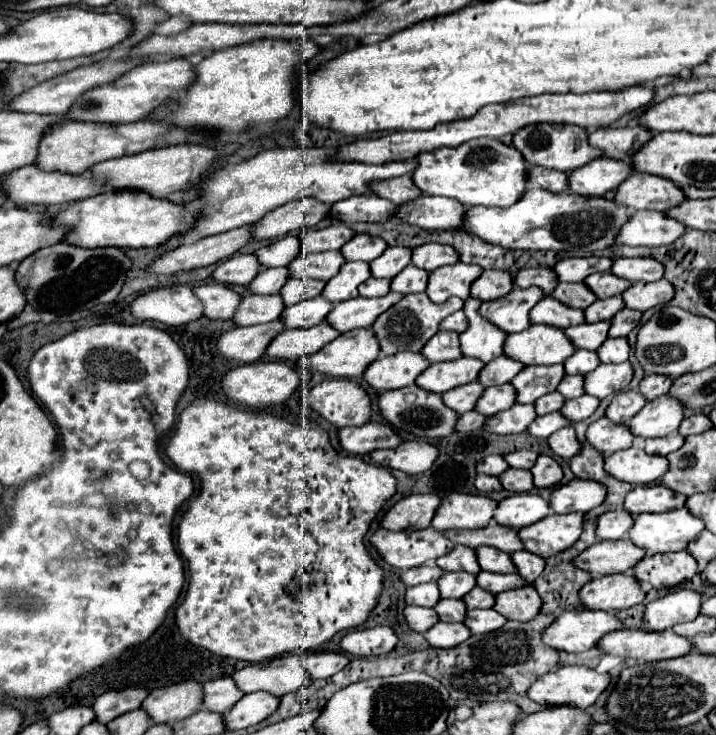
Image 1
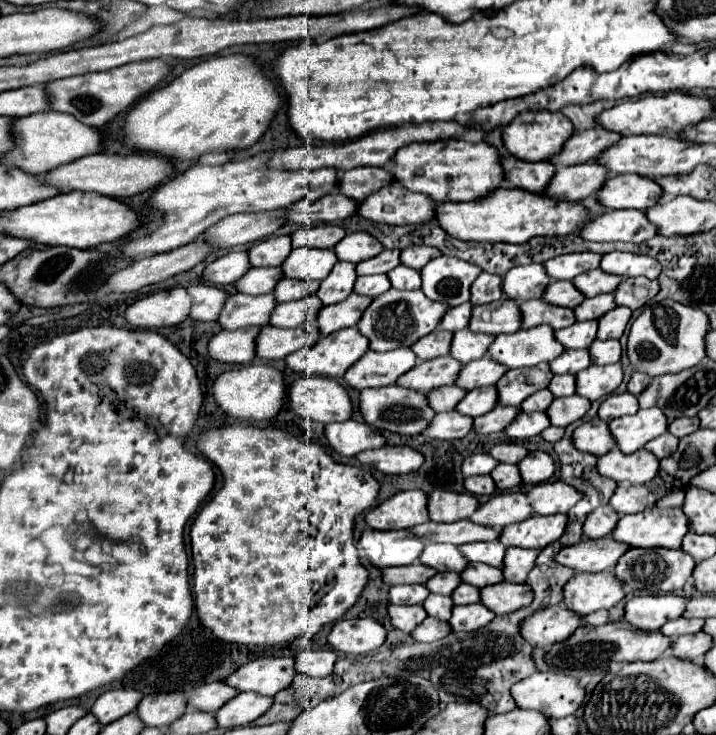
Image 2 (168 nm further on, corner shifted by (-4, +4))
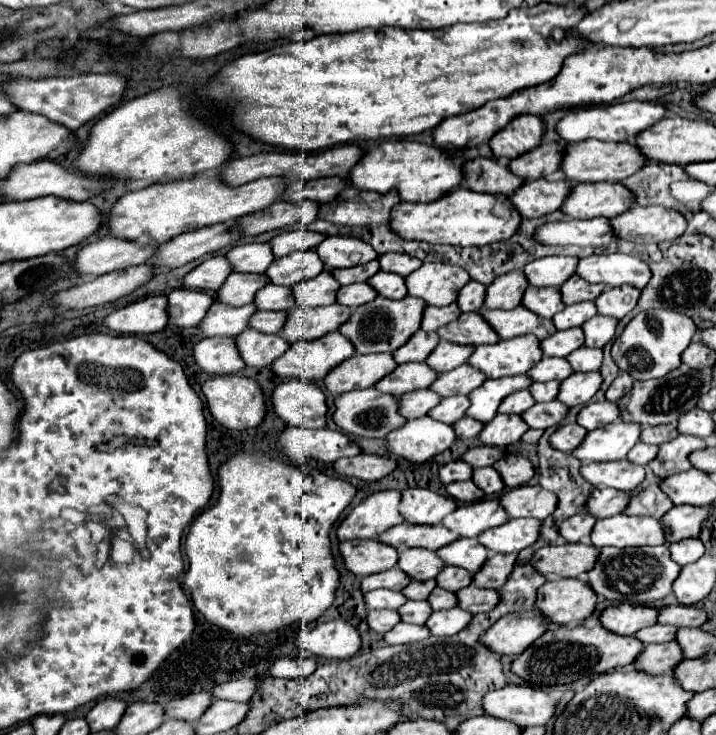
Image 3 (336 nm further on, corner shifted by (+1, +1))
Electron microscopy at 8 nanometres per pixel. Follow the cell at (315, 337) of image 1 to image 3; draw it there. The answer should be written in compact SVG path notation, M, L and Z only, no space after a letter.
M256 329L242 331L242 335L236 337L236 345L244 363L250 367L272 365L290 347L284 337L260 333Z

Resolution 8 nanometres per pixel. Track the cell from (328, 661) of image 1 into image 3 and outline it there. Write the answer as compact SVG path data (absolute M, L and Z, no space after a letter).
M284 657L278 659L268 673L272 677L282 677L282 679L302 679L302 677L310 677L318 667L318 661L312 657L306 659L294 659L294 657Z

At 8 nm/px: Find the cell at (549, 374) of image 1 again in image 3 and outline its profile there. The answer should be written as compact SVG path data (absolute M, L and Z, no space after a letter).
M514 375L508 379L488 379L484 381L476 391L470 393L470 409L468 415L474 419L480 419L482 423L488 423L498 413L500 403L514 391L530 389L532 377L528 375Z

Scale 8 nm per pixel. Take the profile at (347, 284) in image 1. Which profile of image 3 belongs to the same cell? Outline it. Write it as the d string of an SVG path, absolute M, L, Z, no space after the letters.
M324 269L318 277L294 285L294 297L300 307L322 307L336 303L338 289L340 283L328 269Z

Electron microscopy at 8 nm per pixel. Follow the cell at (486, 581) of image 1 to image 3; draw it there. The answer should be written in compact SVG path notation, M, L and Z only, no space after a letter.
M444 567L444 571L440 571L436 581L438 581L438 587L442 589L460 591L462 587L468 587L472 583L472 575L462 567Z

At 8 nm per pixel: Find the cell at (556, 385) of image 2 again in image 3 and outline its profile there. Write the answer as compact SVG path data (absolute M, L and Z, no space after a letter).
M546 381L546 383L534 383L530 387L536 401L554 401L560 391L560 381Z

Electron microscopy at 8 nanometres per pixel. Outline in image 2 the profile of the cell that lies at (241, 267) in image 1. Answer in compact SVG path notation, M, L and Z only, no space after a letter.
M229 252L215 262L207 264L203 270L203 278L211 284L235 284L247 270L249 270L249 258L247 252Z

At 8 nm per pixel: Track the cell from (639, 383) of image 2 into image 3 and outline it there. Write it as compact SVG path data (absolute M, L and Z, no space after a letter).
M620 373L620 375L614 379L614 383L610 385L610 389L606 391L606 399L610 399L610 401L622 399L622 395L632 389L632 385L634 385L634 379L632 379L630 375L626 375L626 373Z

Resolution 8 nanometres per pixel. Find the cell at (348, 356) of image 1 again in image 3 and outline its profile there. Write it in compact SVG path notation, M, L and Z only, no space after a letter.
M340 331L328 333L316 341L298 341L272 363L272 369L280 377L322 381L336 365L354 355L354 345Z

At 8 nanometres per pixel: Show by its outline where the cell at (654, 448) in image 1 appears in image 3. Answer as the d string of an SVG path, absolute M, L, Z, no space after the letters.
M636 443L636 447L628 453L628 459L632 463L640 463L640 465L648 465L654 457L658 455L658 447L656 445L648 445L648 443Z

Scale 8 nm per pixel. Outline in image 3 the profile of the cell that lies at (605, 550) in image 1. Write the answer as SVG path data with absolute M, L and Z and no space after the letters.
M592 543L548 545L536 551L536 555L532 557L532 565L546 577L578 577L580 573L588 573L594 567L598 555L600 549Z

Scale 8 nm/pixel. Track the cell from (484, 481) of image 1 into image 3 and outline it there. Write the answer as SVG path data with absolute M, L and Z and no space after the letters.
M470 479L470 481L456 481L452 485L446 485L446 491L450 497L454 497L460 503L474 503L484 497L484 491Z

